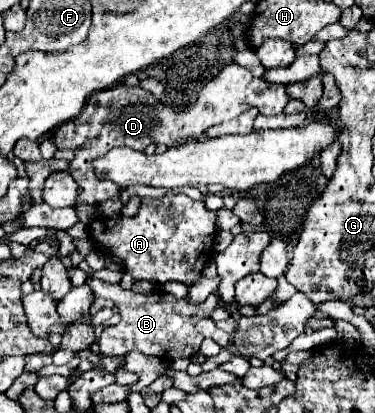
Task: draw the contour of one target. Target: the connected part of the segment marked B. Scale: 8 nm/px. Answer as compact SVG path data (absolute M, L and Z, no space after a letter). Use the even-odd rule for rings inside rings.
M90 275L88 285L94 289L96 297L104 297L114 301L114 305L118 307L118 313L122 315L120 323L104 327L98 347L102 351L102 355L108 357L126 357L126 353L130 353L132 349L138 349L144 355L152 355L152 357L160 357L160 361L174 361L174 359L190 359L200 351L200 343L202 343L202 335L196 331L196 325L200 319L210 317L210 313L220 305L220 295L212 293L206 297L206 301L202 303L190 303L188 297L174 297L170 293L162 293L162 291L152 291L152 293L134 293L128 289L122 289L120 285L110 285L104 283L100 279L96 279L94 275Z

